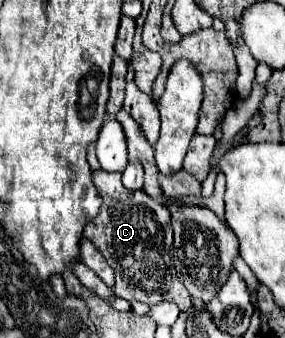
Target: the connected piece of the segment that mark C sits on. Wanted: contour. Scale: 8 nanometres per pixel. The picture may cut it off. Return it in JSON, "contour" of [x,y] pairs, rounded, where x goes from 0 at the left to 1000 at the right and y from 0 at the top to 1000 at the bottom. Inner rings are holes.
{"contour":[[[340,503],[326,509],[326,544],[361,586],[361,604],[347,633],[305,657],[291,692],[347,734],[382,787],[404,799],[404,876],[453,893],[488,888],[523,905],[572,888],[607,888],[642,923],[670,911],[670,876],[628,834],[607,787],[607,680],[593,615],[530,592],[530,580],[502,562],[446,568],[425,544],[418,509]]]}

